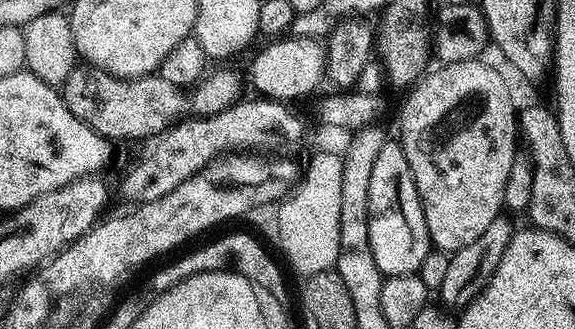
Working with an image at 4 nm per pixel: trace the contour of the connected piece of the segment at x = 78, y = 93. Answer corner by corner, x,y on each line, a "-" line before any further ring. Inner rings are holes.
78,65
67,77
63,85
63,94
67,109
79,117
93,131
98,131
104,139
138,139
144,141
149,136
160,135
184,116
186,92
180,87
171,85
171,81
163,81
160,74
150,73
136,79
121,79
118,75
107,73
98,67

